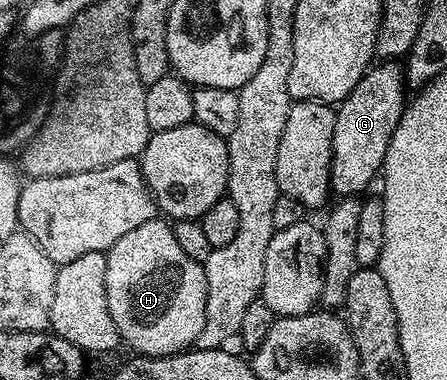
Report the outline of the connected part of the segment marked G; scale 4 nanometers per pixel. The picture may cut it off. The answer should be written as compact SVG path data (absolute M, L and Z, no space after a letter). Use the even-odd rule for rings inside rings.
M383 60L377 65L361 77L359 84L355 84L355 88L351 88L351 92L336 107L329 189L341 198L364 195L364 190L372 182L374 185L385 163L387 144L391 144L391 136L407 105L407 83L402 63Z

